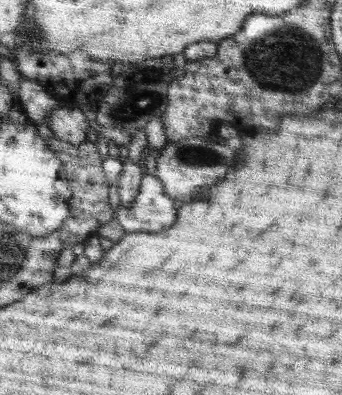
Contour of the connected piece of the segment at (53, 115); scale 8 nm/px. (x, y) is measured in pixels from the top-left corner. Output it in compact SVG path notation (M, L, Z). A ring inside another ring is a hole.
M59 106L50 112L46 123L59 140L78 145L87 141L88 120L80 108Z

